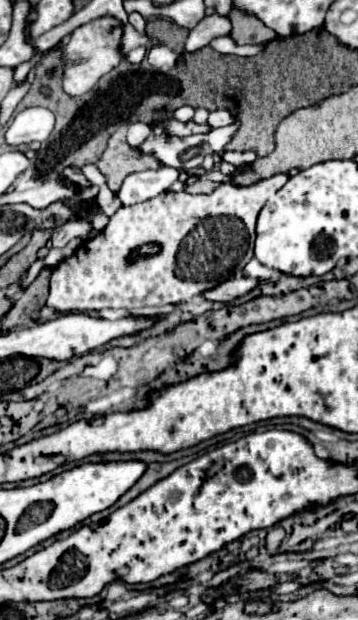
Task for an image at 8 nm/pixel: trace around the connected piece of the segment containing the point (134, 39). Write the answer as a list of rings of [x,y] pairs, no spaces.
[[[129,23],[123,26],[123,35],[120,51],[125,55],[128,51],[151,43],[146,35],[138,33]]]

